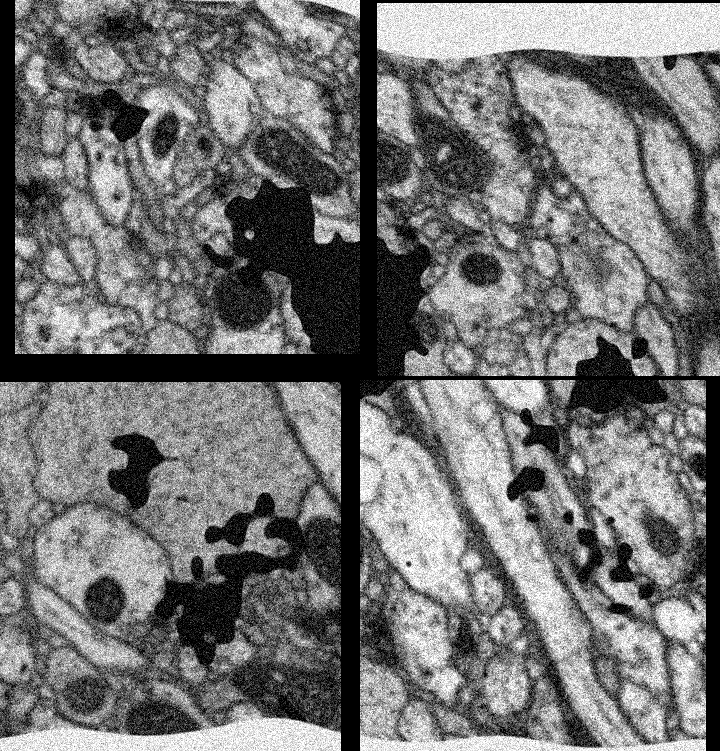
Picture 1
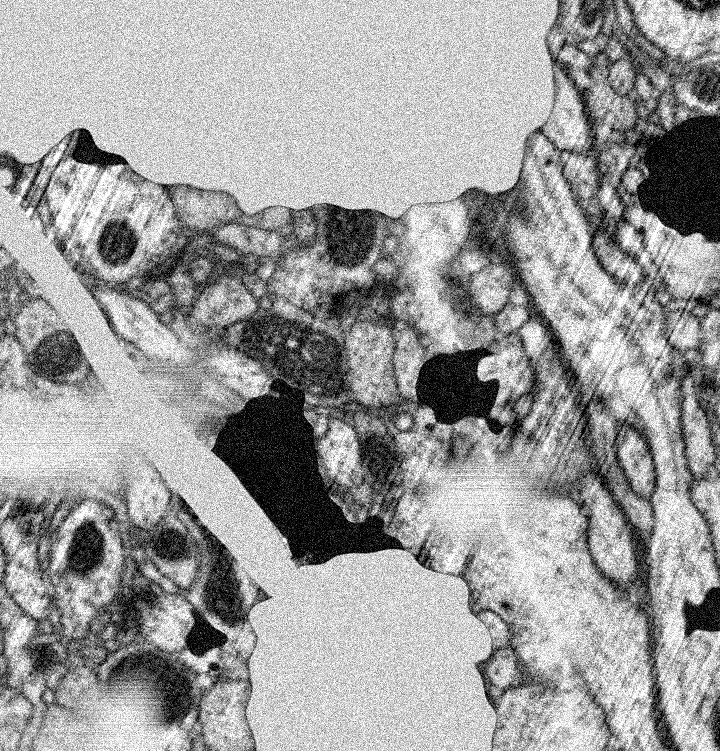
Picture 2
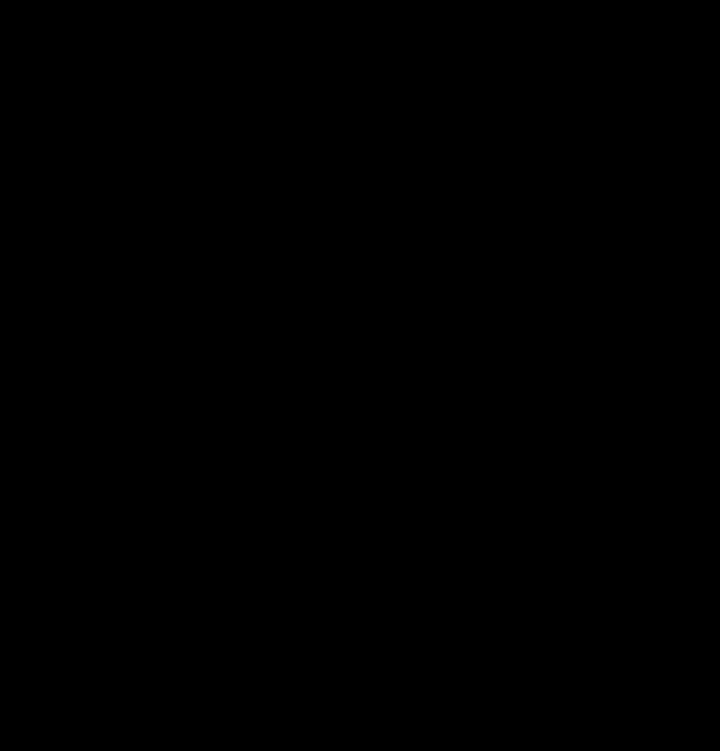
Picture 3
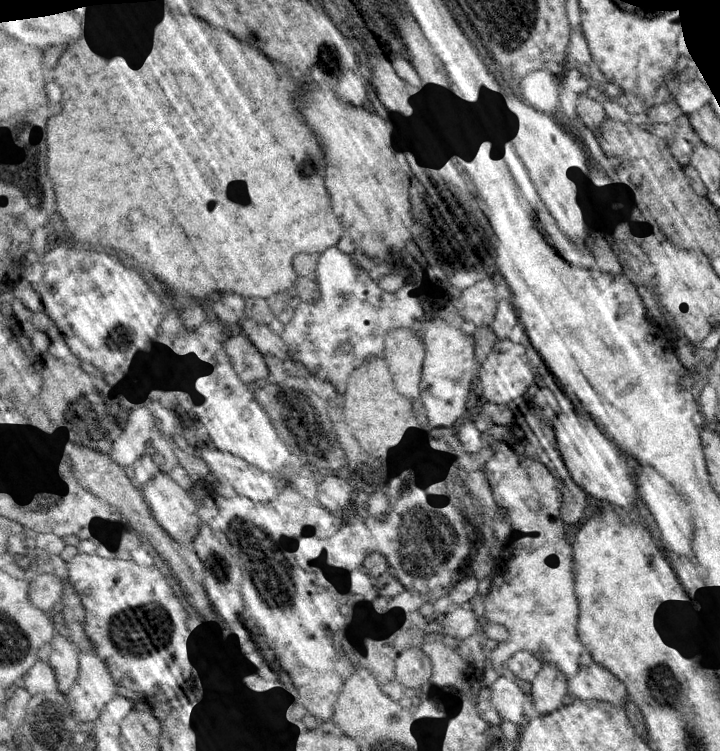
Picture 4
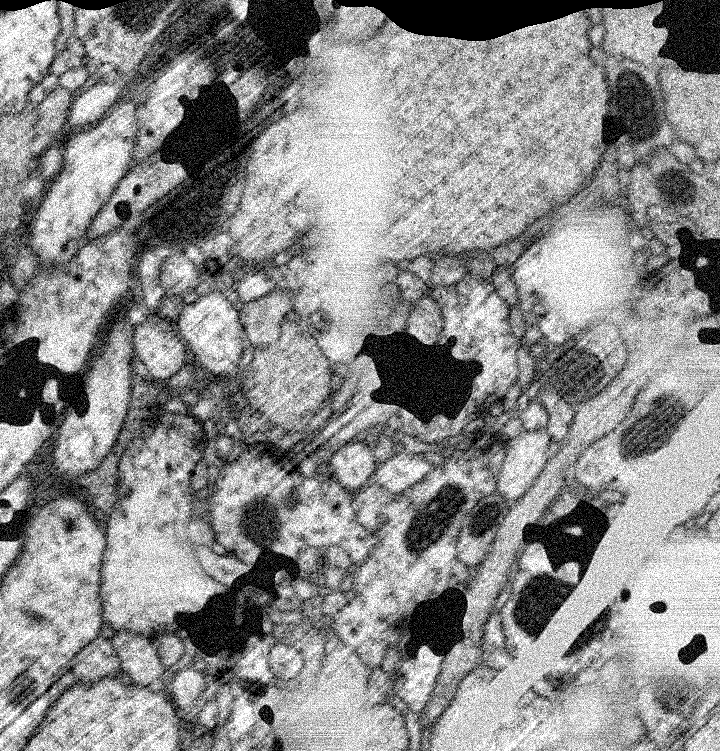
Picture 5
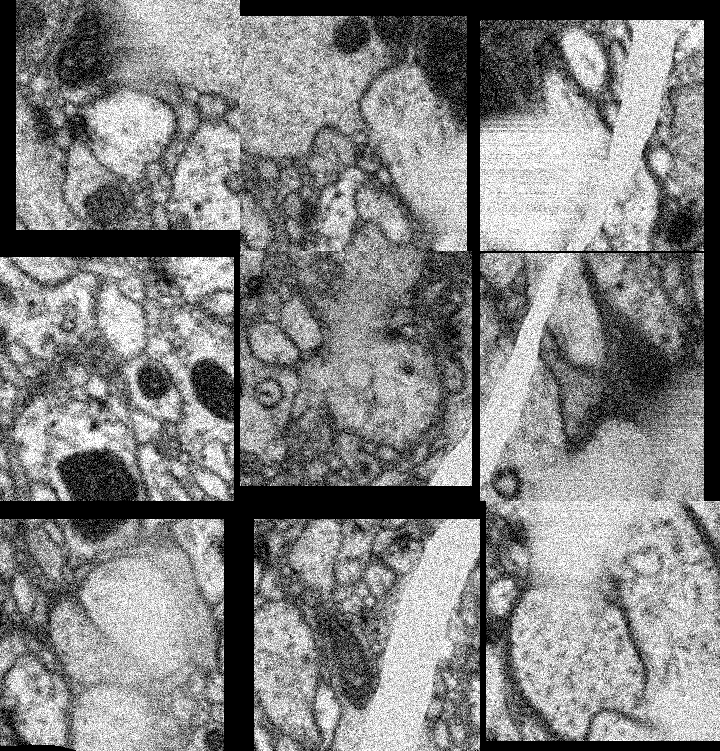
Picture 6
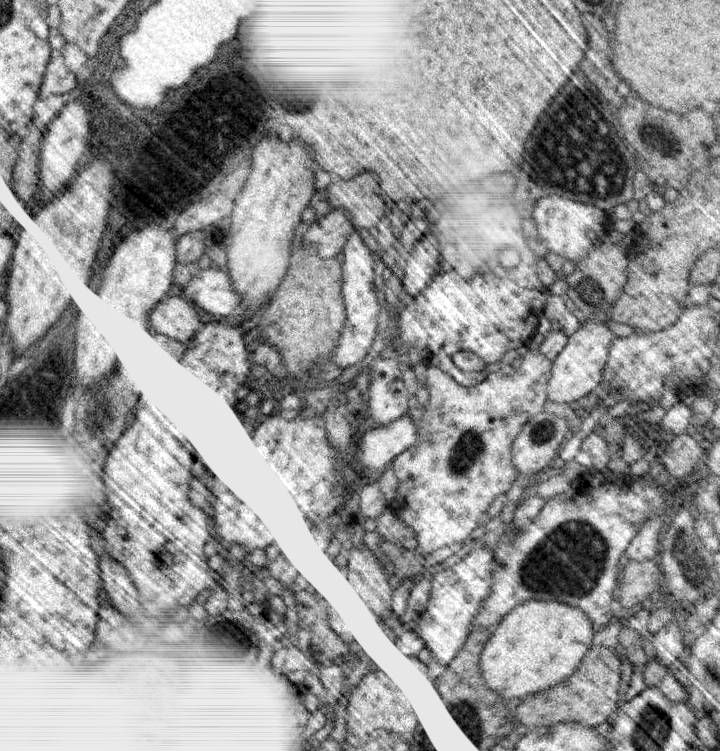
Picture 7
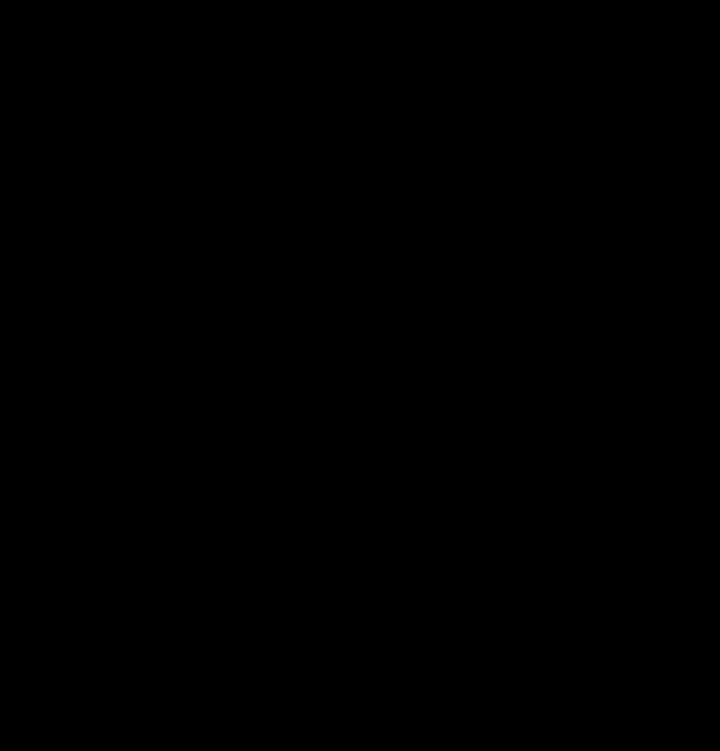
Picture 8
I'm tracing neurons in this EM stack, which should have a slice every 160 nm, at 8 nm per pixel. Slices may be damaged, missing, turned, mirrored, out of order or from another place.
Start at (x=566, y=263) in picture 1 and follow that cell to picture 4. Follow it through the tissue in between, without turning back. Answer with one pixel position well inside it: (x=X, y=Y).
(x=532, y=593)

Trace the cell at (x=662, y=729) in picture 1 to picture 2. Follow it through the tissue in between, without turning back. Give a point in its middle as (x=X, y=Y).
(x=634, y=458)

